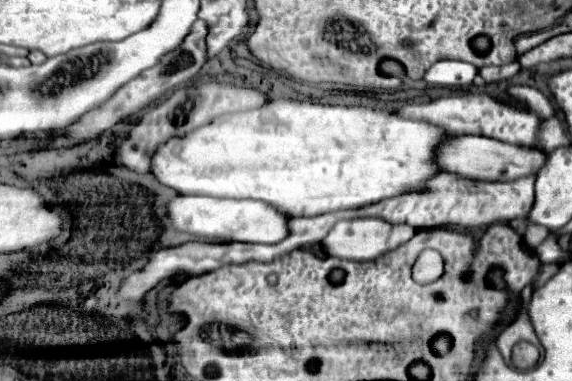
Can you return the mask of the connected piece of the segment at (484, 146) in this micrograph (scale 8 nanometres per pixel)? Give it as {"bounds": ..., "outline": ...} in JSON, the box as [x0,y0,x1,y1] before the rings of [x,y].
{"bounds":[436,135,546,181],"outline":[[[460,135],[442,139],[442,145],[436,145],[436,161],[442,171],[458,173],[470,179],[484,179],[484,181],[512,181],[524,177],[524,173],[538,173],[546,155],[532,149],[532,147],[516,147],[510,143],[502,143],[488,137],[476,135]]]}

